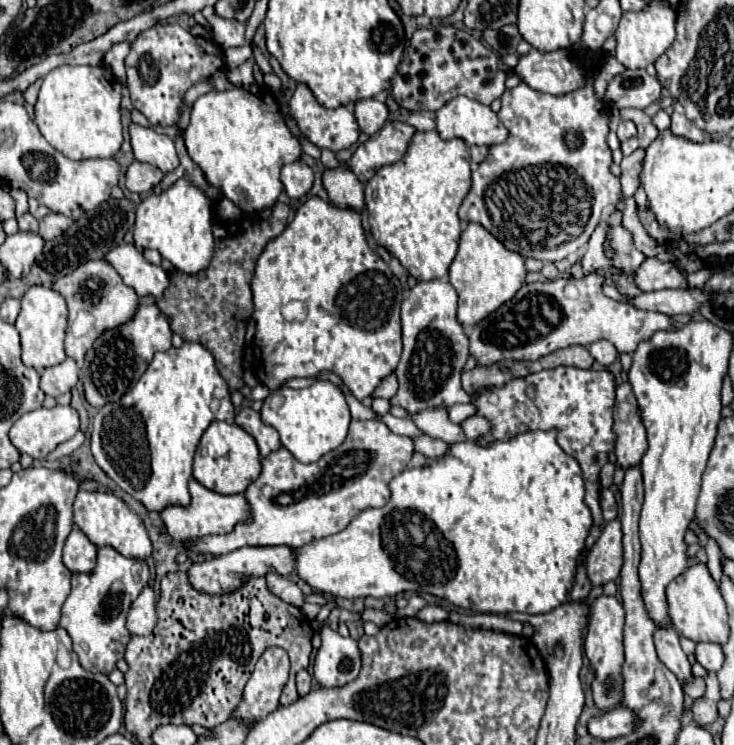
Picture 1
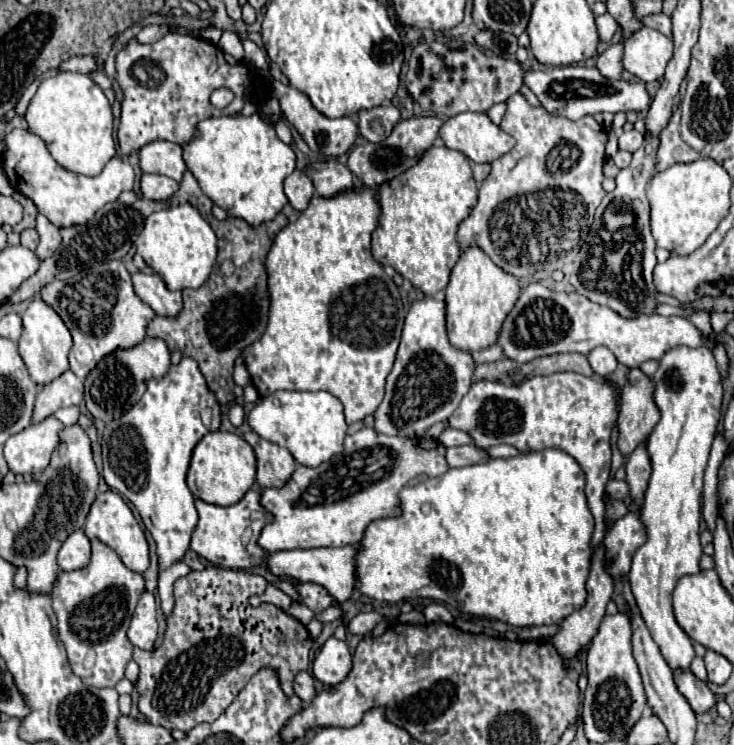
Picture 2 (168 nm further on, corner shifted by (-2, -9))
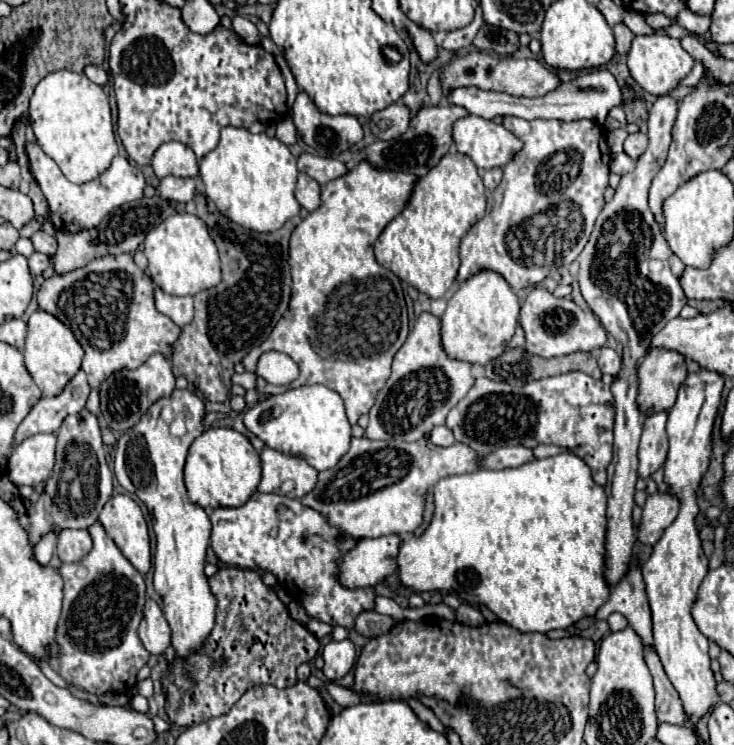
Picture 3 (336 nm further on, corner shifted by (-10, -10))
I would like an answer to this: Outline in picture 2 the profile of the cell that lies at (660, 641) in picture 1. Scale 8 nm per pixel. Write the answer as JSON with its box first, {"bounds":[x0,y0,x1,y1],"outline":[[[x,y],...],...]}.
{"bounds":[674,670,716,714],"outline":[[[674,670],[674,678],[676,678],[678,690],[686,696],[686,700],[690,702],[690,706],[696,714],[704,714],[714,708],[716,696],[690,670]]]}

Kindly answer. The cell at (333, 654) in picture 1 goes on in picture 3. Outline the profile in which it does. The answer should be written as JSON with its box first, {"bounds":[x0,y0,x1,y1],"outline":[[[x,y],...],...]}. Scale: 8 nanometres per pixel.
{"bounds":[322,639,356,681],"outline":[[[348,639],[330,641],[324,647],[322,655],[324,655],[324,669],[322,671],[330,681],[342,679],[354,667],[354,661],[356,661],[356,649],[354,649],[352,641],[348,641]]]}

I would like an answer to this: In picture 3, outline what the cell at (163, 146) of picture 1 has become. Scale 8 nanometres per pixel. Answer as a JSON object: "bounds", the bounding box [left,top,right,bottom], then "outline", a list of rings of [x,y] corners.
{"bounds":[152,143,198,179],"outline":[[[162,143],[152,159],[152,169],[158,179],[174,175],[174,177],[198,177],[198,161],[190,147],[184,143]]]}

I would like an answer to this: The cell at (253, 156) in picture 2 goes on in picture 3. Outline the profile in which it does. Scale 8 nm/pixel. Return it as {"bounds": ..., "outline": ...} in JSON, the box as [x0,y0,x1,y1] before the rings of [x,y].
{"bounds":[200,127,300,233],"outline":[[[224,127],[220,131],[220,143],[214,151],[204,155],[200,161],[200,179],[204,183],[204,191],[208,199],[212,199],[222,215],[232,219],[234,223],[258,231],[258,233],[270,233],[280,229],[288,219],[300,213],[300,203],[294,197],[294,187],[296,187],[296,157],[290,153],[288,145],[278,141],[276,137],[268,137],[266,133],[252,135],[244,127]]]}

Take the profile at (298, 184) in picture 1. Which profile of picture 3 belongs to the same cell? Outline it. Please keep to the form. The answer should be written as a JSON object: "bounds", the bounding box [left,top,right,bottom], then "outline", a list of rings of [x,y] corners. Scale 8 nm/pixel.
{"bounds":[296,173,320,211],"outline":[[[300,173],[296,185],[296,199],[304,209],[314,211],[320,205],[320,185],[312,177]]]}

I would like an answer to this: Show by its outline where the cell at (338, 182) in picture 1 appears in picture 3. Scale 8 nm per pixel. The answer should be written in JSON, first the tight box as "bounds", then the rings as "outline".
{"bounds":[298,153,348,187],"outline":[[[302,153],[298,157],[298,171],[308,173],[312,179],[316,179],[322,187],[330,183],[332,179],[338,179],[348,173],[346,165],[338,159],[328,159],[328,157],[318,157],[310,153]]]}

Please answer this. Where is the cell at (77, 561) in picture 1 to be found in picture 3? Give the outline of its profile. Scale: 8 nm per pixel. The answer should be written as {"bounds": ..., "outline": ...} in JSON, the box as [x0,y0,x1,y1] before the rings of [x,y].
{"bounds":[58,531,92,563],"outline":[[[62,531],[58,535],[58,557],[62,563],[80,563],[92,549],[88,531]]]}

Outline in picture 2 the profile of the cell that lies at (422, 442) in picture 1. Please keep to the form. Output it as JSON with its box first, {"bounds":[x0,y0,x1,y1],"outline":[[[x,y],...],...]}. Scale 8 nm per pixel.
{"bounds":[446,444,490,466],"outline":[[[466,444],[466,446],[448,448],[446,460],[448,460],[448,466],[472,466],[472,464],[488,462],[490,456],[484,448],[476,448],[474,444]]]}

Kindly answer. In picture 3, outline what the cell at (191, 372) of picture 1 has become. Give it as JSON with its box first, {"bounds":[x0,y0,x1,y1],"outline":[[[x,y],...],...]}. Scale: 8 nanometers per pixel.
{"bounds":[114,389,216,657],"outline":[[[174,389],[172,395],[152,403],[148,413],[122,433],[114,455],[118,483],[126,491],[138,495],[152,513],[152,529],[156,533],[154,589],[164,601],[164,613],[172,629],[172,645],[180,657],[200,649],[200,643],[204,643],[214,627],[216,609],[216,599],[204,575],[212,525],[206,511],[190,501],[184,485],[186,455],[192,441],[204,433],[204,417],[204,399],[198,397],[194,389]]]}

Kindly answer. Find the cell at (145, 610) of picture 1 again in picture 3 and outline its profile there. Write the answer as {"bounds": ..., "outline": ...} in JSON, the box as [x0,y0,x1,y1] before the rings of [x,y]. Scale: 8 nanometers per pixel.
{"bounds":[138,599,170,655],"outline":[[[146,599],[144,619],[138,629],[138,637],[148,653],[162,655],[170,645],[170,625],[156,601]]]}

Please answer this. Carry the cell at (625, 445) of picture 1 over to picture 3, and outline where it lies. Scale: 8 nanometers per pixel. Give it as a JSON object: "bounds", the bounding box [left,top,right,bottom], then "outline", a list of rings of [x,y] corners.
{"bounds":[638,351,686,417],"outline":[[[650,351],[638,365],[638,409],[642,417],[670,411],[686,375],[686,359],[674,351]]]}

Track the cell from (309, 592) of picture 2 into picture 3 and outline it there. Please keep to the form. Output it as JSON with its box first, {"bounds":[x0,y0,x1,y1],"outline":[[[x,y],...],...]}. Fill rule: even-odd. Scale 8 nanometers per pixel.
{"bounds":[210,491,374,629],"outline":[[[256,491],[242,507],[218,507],[210,513],[212,521],[212,549],[216,557],[232,567],[270,571],[276,575],[278,583],[290,593],[290,597],[304,605],[306,613],[318,621],[330,625],[342,625],[346,629],[354,627],[358,613],[374,607],[372,589],[346,589],[336,579],[336,559],[352,543],[340,543],[332,535],[332,527],[324,523],[324,515],[300,507],[298,499],[260,493]],[[280,507],[290,509],[290,521],[280,517]]]}

